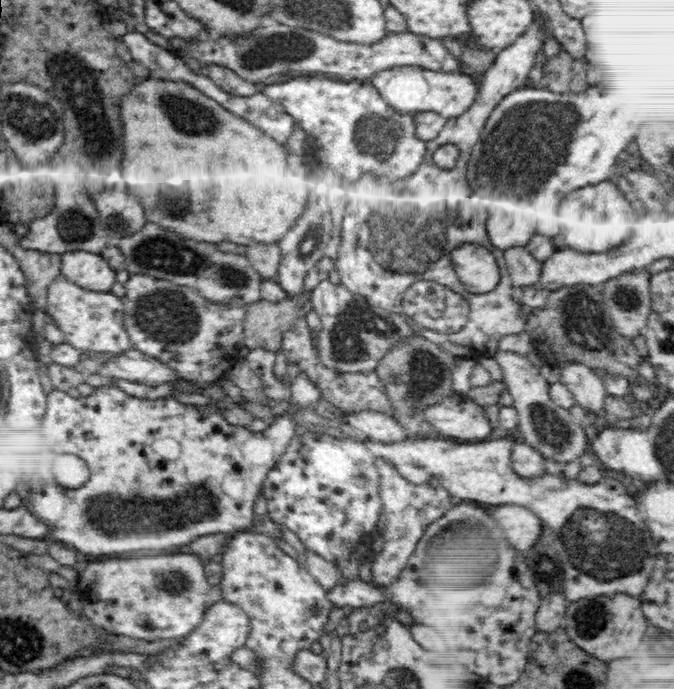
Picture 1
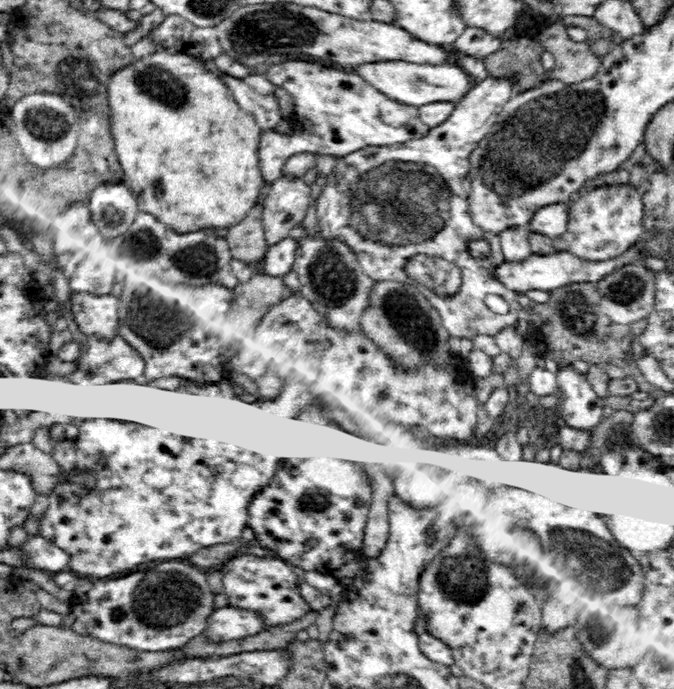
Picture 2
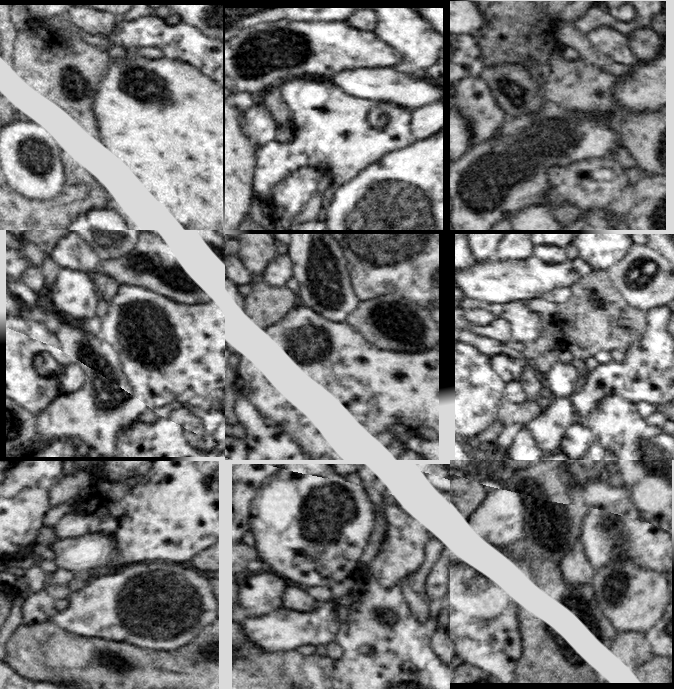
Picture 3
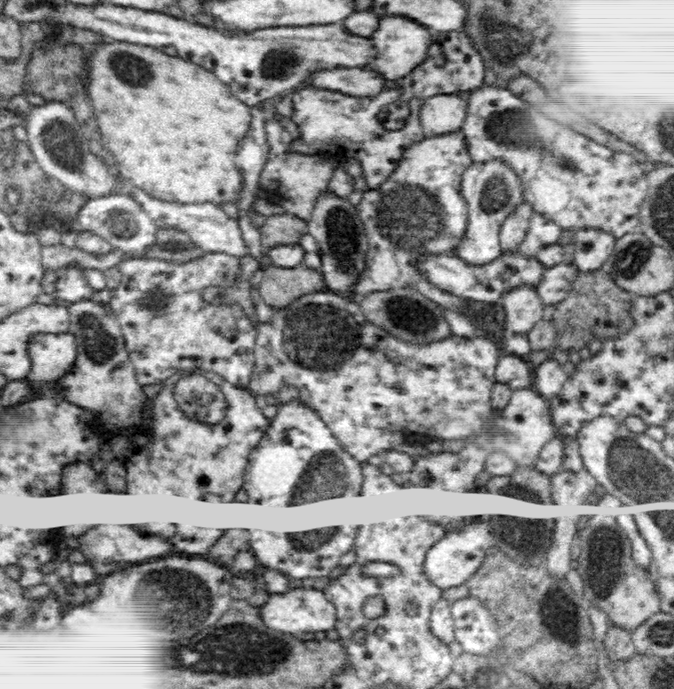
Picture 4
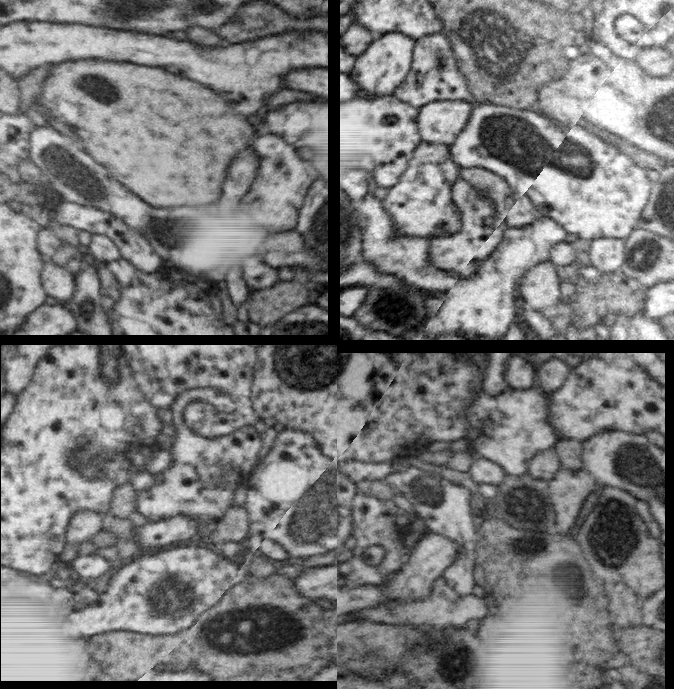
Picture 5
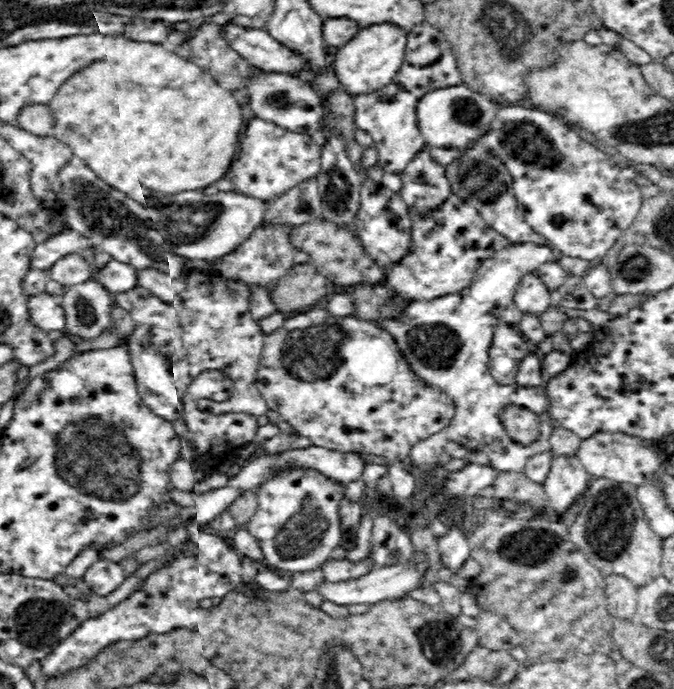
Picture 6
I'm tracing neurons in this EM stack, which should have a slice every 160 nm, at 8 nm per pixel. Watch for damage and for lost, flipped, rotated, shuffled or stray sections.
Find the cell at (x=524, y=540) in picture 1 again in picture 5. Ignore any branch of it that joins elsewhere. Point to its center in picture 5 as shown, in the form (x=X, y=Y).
(x=414, y=582)

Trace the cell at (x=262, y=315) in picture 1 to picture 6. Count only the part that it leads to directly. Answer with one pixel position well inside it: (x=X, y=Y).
(x=305, y=286)

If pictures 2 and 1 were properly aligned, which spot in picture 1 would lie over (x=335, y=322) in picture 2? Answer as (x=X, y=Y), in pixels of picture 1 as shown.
(x=349, y=347)

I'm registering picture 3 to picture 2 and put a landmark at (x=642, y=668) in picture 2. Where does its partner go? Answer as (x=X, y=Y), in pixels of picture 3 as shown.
(x=648, y=642)

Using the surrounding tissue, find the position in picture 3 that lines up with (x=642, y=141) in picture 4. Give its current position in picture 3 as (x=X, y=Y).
(x=632, y=150)

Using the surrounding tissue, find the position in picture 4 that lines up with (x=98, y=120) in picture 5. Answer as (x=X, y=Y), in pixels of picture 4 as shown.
(x=113, y=104)

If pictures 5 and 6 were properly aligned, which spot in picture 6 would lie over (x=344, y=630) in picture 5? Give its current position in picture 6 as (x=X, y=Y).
(x=337, y=621)

